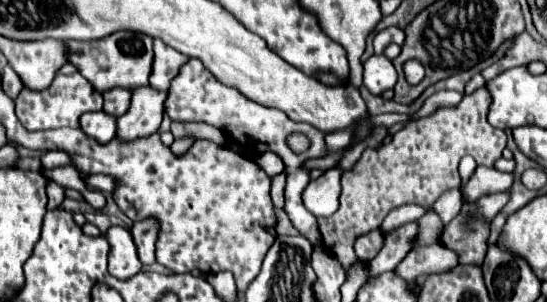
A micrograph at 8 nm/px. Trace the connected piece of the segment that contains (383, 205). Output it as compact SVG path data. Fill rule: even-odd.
M483 85L477 91L473 91L471 95L465 95L461 99L461 103L457 103L455 107L439 107L435 113L431 113L427 117L409 121L401 131L397 131L393 135L393 141L389 145L381 145L377 149L367 147L363 151L361 159L355 163L355 167L349 169L349 171L343 171L343 175L341 175L341 205L339 205L339 209L331 217L321 217L317 221L319 221L319 231L321 231L321 237L323 237L323 245L339 259L339 263L343 265L345 271L349 271L353 265L361 263L359 257L355 255L355 249L353 249L355 239L365 235L365 233L369 233L369 231L373 231L373 229L379 229L379 225L383 223L383 219L387 217L387 213L391 209L395 209L395 207L399 207L403 203L415 201L415 197L423 197L423 199L417 199L417 201L423 203L423 207L427 209L427 213L417 219L419 235L415 239L417 241L415 247L419 247L419 245L433 245L433 243L441 241L443 223L441 223L441 217L433 211L433 203L445 191L449 191L453 187L459 187L461 181L459 181L457 165L459 165L461 157L473 155L479 165L493 167L495 161L501 157L501 151L507 145L505 131L495 129L487 121L489 105L491 105L491 93Z

